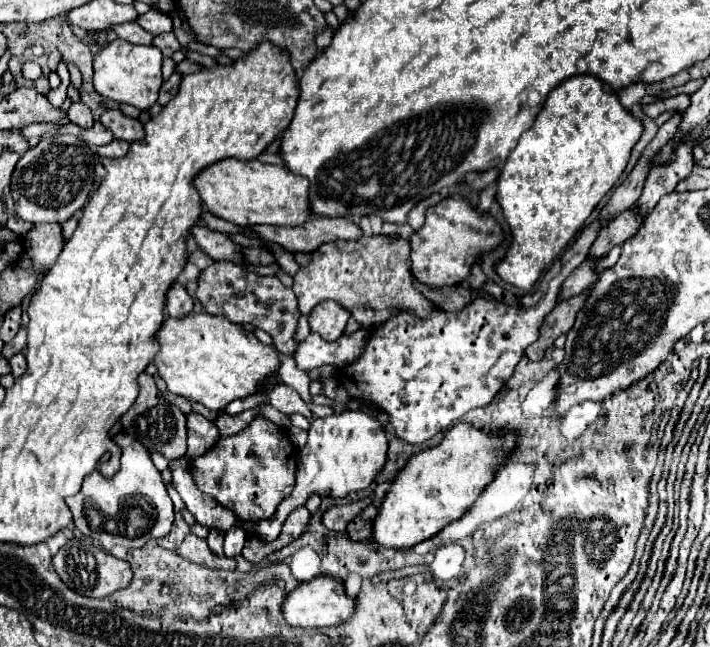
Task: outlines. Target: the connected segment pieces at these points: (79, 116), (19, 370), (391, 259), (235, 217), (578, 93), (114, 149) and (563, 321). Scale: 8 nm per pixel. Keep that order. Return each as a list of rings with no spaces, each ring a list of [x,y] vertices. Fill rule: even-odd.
[[[73,102],[69,112],[67,112],[69,120],[81,128],[91,128],[93,126],[93,116],[91,116],[91,110],[83,104],[83,102]]]
[[[21,352],[13,354],[13,356],[9,358],[9,366],[11,366],[11,372],[13,372],[13,376],[15,376],[15,378],[17,378],[17,376],[21,376],[21,374],[25,372],[25,368],[27,368],[25,356],[23,356]]]
[[[361,236],[359,240],[335,240],[313,252],[309,266],[301,268],[293,278],[293,292],[301,314],[309,314],[319,302],[335,300],[365,328],[383,324],[399,310],[427,316],[435,306],[419,294],[411,284],[409,242],[391,236]]]
[[[219,160],[217,164],[203,168],[195,182],[201,202],[215,216],[233,222],[237,226],[243,224],[275,224],[275,226],[299,226],[303,224],[311,212],[307,202],[309,180],[305,176],[297,176],[289,172],[285,166],[263,164],[255,160]]]
[[[575,74],[569,80],[561,82],[547,96],[539,116],[531,124],[531,128],[521,134],[519,144],[505,160],[499,178],[497,178],[497,202],[505,214],[505,220],[511,228],[511,246],[501,262],[495,264],[495,272],[511,286],[521,290],[531,290],[543,270],[551,266],[551,262],[567,248],[567,244],[581,230],[593,208],[599,200],[613,188],[613,184],[621,178],[631,148],[639,140],[643,132],[641,122],[627,112],[617,94],[607,88],[597,76],[591,74]]]
[[[111,140],[105,146],[97,146],[97,154],[101,158],[121,158],[127,154],[127,150],[129,150],[129,142],[125,140]]]
[[[589,290],[583,292],[581,296],[573,296],[573,298],[569,298],[569,300],[559,300],[559,302],[557,302],[557,306],[553,308],[553,312],[549,312],[549,314],[545,316],[545,322],[543,322],[543,326],[541,326],[541,338],[539,338],[537,342],[533,342],[533,344],[527,348],[527,352],[525,352],[525,356],[527,356],[529,360],[533,360],[533,362],[535,362],[535,360],[543,360],[545,350],[553,346],[555,338],[569,332],[569,328],[573,326],[575,316],[577,316],[579,308],[585,304],[585,298],[587,298],[587,296],[589,296]]]

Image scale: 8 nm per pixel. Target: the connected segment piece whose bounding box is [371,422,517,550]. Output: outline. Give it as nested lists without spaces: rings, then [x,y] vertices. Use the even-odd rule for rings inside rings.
[[[461,422],[455,424],[437,446],[411,456],[393,478],[391,488],[377,510],[371,532],[373,546],[377,550],[411,548],[461,518],[483,488],[493,482],[495,468],[513,452],[515,440],[515,434],[499,432],[499,436],[493,436]]]

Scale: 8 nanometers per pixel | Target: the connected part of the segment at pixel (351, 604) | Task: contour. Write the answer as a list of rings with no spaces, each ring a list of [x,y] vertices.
[[[315,576],[307,582],[301,582],[297,588],[293,588],[283,604],[281,604],[281,612],[283,618],[291,624],[291,626],[299,626],[299,628],[319,628],[319,626],[335,626],[341,624],[345,620],[349,620],[349,616],[355,610],[355,600],[347,598],[343,584],[335,582],[331,576]]]

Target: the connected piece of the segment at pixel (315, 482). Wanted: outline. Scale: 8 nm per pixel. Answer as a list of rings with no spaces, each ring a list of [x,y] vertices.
[[[349,410],[329,418],[313,418],[307,444],[299,452],[295,490],[285,500],[281,500],[273,518],[243,526],[247,530],[257,532],[263,542],[273,542],[281,534],[281,526],[289,516],[289,512],[295,510],[297,506],[303,506],[311,494],[345,498],[351,492],[365,490],[381,472],[385,456],[387,456],[387,436],[381,430],[381,424],[377,420],[371,420],[367,414]]]

